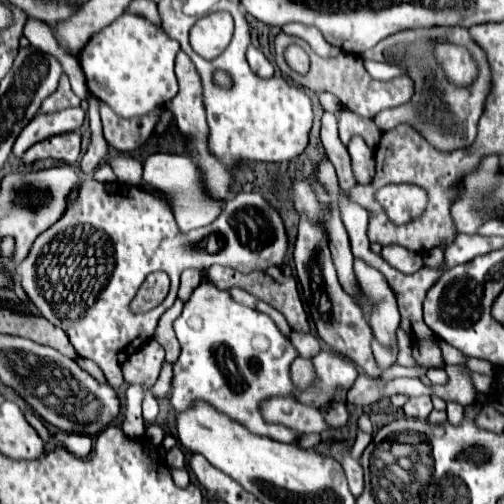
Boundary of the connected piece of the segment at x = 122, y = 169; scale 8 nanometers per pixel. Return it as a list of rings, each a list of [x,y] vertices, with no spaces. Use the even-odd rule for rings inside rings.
[[[116,158],[110,162],[116,178],[124,184],[140,184],[142,180],[142,164],[132,158]]]

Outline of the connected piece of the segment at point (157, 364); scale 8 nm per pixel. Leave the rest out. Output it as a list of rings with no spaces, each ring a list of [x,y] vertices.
[[[150,340],[146,346],[142,346],[124,362],[122,372],[128,384],[152,386],[158,380],[162,364],[164,364],[164,348],[156,340]]]

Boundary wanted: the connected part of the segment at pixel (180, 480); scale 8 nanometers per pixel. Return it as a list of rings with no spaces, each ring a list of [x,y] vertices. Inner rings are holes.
[[[166,466],[166,468],[170,470],[170,474],[172,474],[172,480],[174,480],[174,484],[176,484],[176,486],[182,486],[182,488],[186,488],[186,486],[190,484],[188,470],[186,470],[186,468],[180,468],[180,470],[176,470],[176,468],[170,468],[170,466]]]

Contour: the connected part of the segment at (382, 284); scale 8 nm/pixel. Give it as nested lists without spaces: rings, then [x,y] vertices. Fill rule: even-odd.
[[[354,260],[354,274],[366,298],[370,300],[370,306],[374,306],[370,308],[370,314],[368,314],[374,338],[382,346],[394,348],[398,344],[396,330],[400,324],[400,314],[398,314],[394,292],[390,290],[390,286],[386,286],[386,278],[362,260]]]

